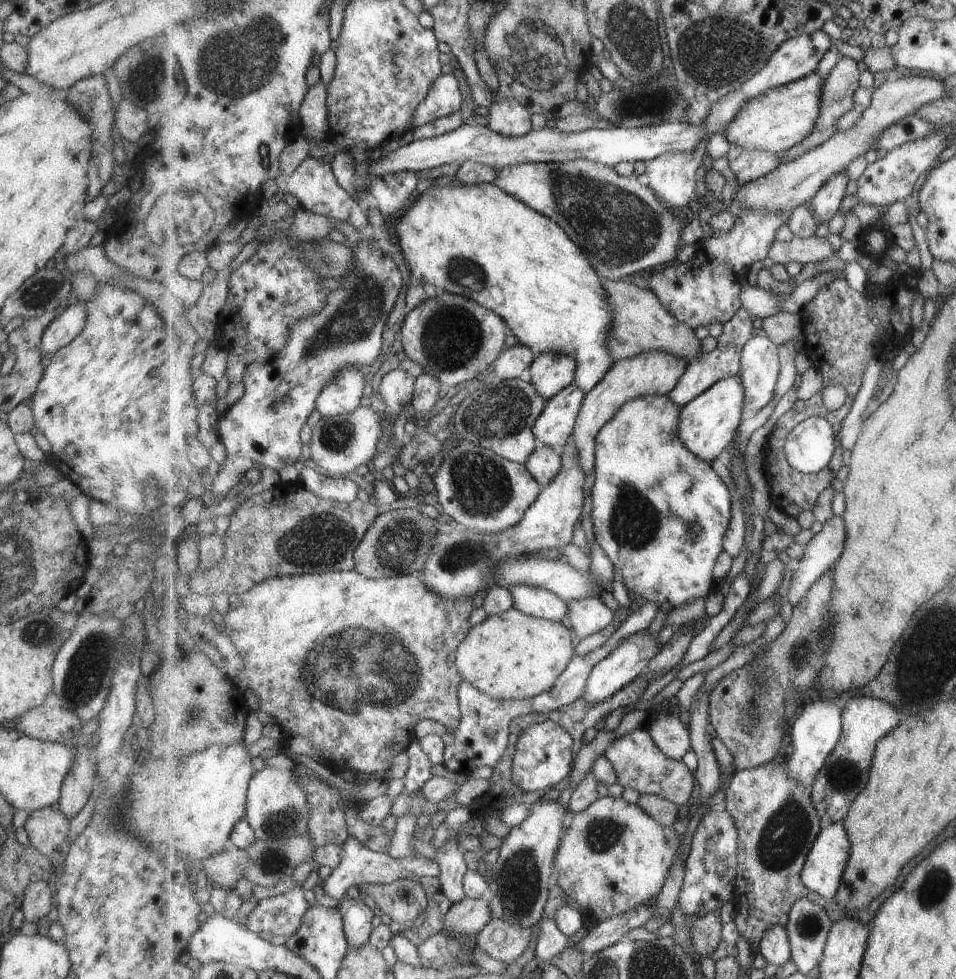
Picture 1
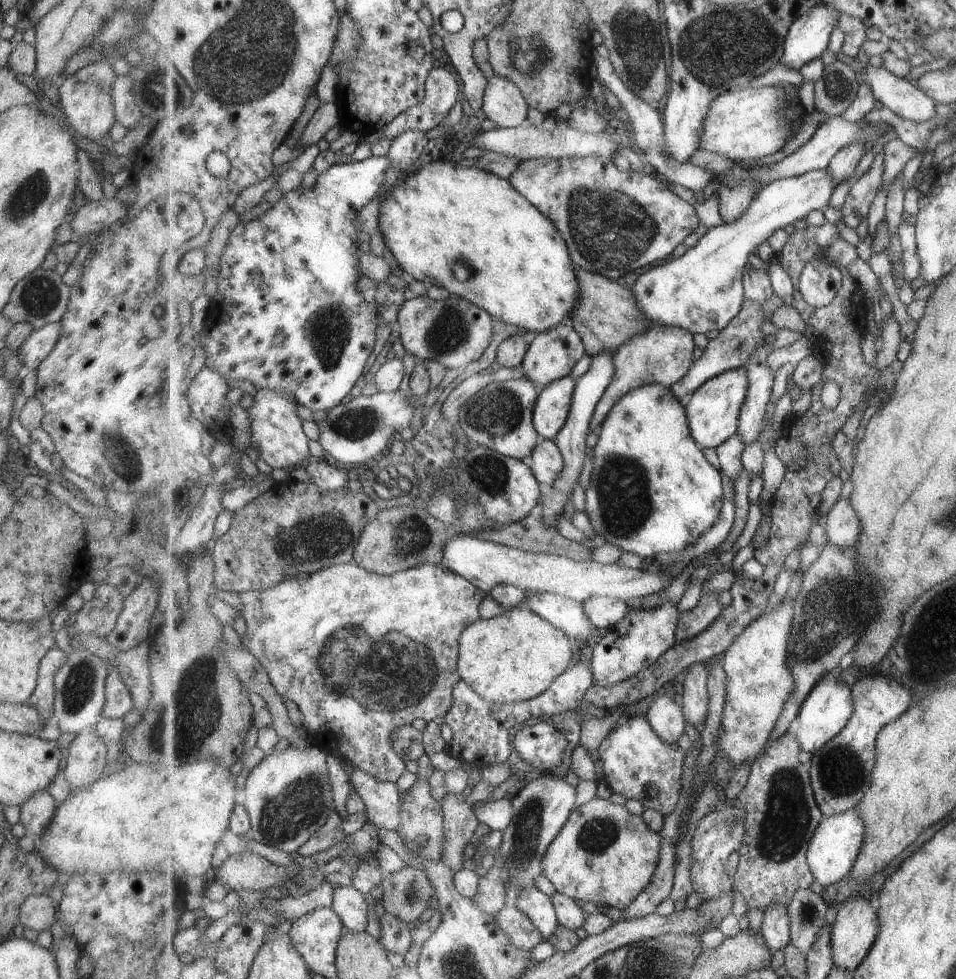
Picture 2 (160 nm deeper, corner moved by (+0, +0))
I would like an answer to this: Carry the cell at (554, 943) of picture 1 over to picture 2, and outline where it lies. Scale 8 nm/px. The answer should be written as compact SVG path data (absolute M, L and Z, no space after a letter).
M525 888L521 891L521 896L515 901L515 906L529 916L543 934L545 941L549 941L551 934L560 925L552 898L537 888Z

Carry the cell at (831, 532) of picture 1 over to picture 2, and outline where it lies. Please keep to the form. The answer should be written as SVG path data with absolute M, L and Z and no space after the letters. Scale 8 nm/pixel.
M839 497L826 518L827 523L823 526L826 538L824 547L851 548L857 545L861 534L861 522L851 506L850 497Z

